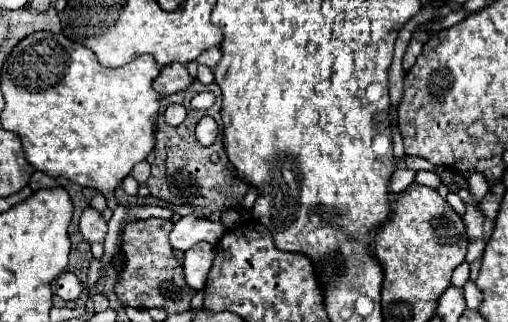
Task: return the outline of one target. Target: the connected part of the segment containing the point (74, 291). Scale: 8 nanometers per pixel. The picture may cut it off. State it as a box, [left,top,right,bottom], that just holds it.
[55,273,83,301]

